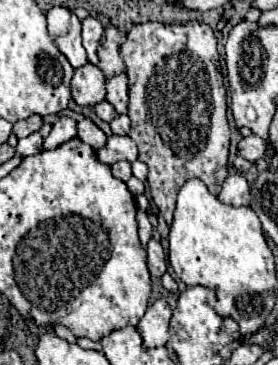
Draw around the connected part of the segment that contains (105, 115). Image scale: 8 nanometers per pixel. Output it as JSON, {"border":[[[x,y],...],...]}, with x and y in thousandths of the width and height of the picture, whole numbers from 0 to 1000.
{"border":[[[374,274],[374,279],[360,279],[360,285],[345,285],[345,290],[338,290],[338,307],[345,307],[345,312],[353,312],[353,323],[367,323],[374,334],[403,334],[403,329],[424,318],[424,312],[417,312],[417,301],[410,301],[381,274]]]}

